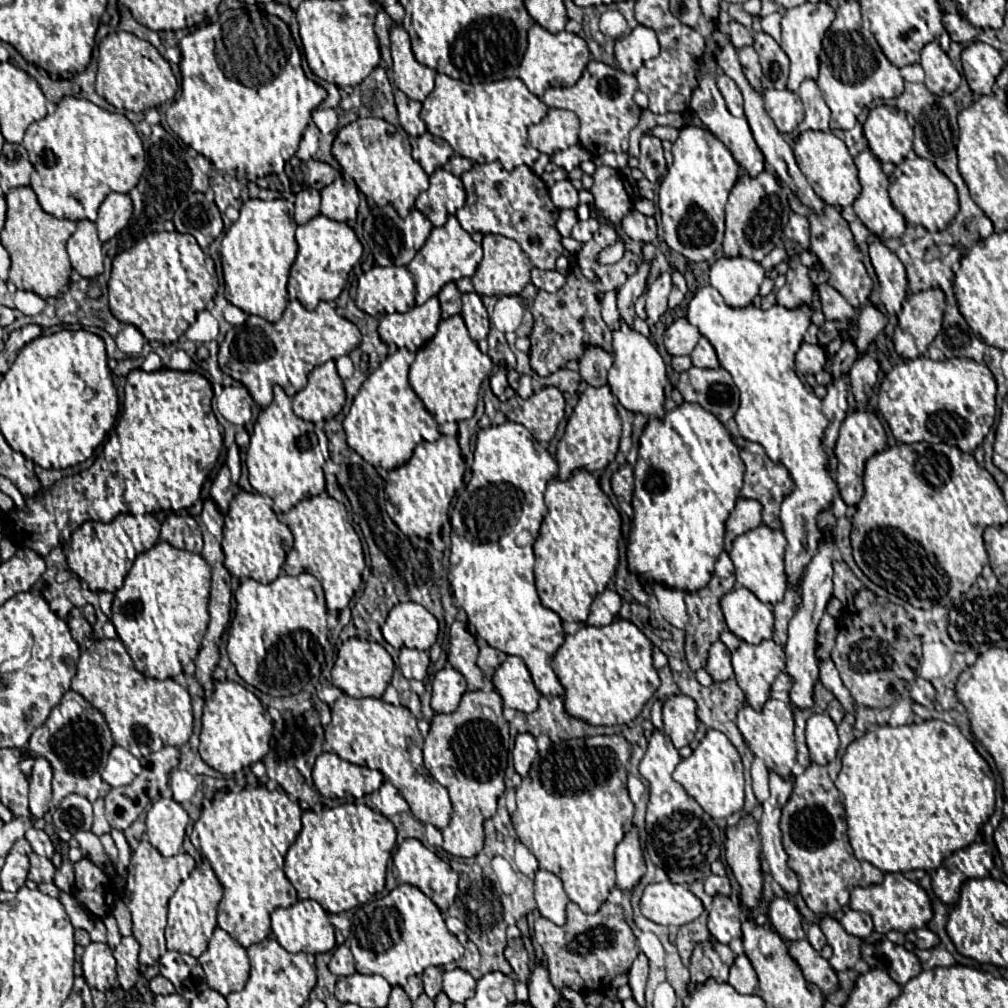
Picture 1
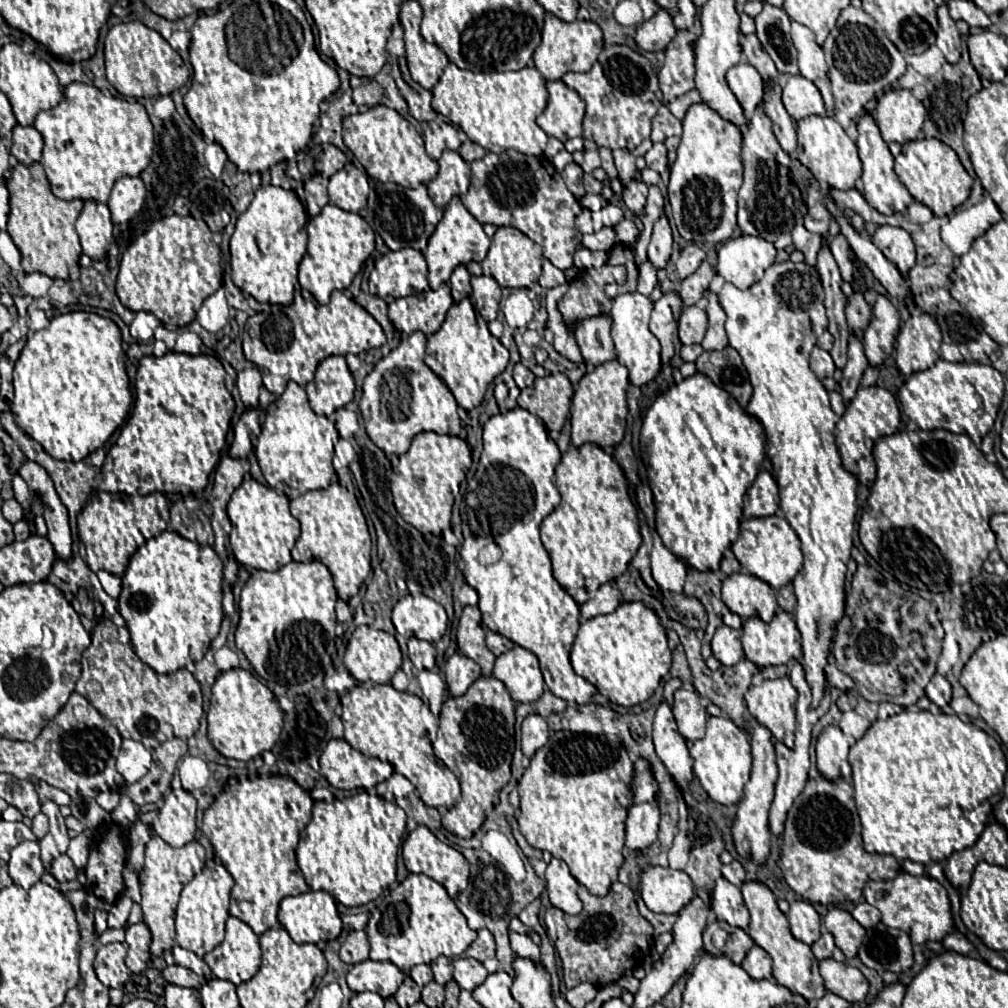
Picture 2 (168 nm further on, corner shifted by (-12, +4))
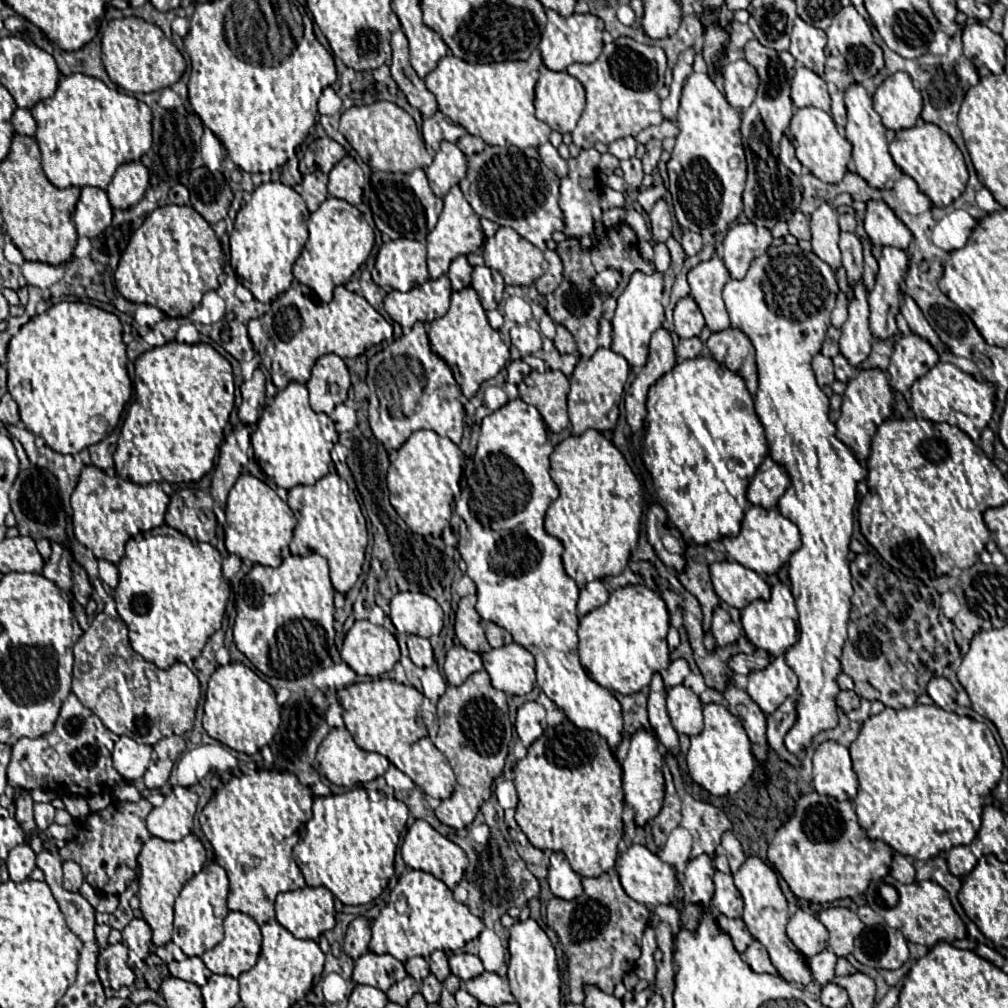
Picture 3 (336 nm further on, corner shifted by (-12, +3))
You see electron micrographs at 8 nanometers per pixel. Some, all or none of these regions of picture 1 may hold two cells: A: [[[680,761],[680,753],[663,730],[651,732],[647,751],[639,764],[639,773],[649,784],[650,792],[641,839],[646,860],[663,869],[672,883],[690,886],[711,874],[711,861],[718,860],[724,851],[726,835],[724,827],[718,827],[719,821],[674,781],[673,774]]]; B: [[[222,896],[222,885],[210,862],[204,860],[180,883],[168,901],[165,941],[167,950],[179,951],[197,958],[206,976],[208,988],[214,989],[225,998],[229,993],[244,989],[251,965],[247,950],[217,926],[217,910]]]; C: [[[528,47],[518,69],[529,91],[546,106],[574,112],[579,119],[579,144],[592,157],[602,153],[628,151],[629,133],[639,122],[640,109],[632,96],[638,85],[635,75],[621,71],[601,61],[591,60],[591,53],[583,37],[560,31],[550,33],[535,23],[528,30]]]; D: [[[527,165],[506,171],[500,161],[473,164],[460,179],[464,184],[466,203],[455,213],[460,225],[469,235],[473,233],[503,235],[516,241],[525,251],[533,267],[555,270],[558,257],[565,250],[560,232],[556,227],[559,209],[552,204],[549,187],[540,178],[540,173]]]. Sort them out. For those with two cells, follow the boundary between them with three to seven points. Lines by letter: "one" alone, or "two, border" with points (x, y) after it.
A: one
B: two, border (217, 926), (209, 936), (207, 947), (196, 957)
C: two, border (591, 60), (573, 84), (553, 85), (543, 94), (542, 99)
D: one

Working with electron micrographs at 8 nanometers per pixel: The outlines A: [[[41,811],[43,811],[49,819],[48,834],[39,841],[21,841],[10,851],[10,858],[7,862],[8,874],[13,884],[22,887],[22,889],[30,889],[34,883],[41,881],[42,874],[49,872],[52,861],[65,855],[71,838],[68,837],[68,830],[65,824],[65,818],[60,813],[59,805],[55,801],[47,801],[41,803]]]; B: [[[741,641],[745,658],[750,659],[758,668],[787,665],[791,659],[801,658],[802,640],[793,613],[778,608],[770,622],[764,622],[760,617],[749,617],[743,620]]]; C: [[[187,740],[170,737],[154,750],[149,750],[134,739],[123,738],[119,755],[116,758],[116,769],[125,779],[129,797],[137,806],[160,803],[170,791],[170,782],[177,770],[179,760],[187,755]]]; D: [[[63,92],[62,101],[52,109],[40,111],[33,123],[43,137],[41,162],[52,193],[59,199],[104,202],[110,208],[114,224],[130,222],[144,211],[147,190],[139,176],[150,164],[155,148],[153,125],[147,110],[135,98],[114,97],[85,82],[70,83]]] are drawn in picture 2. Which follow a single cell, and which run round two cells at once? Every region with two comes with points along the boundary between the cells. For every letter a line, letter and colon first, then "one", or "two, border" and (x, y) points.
A: two, border (38, 841), (39, 859), (46, 871)
B: one
C: two, border (151, 750), (152, 764), (142, 776), (126, 785)
D: two, border (138, 176), (121, 176), (111, 186), (107, 203)

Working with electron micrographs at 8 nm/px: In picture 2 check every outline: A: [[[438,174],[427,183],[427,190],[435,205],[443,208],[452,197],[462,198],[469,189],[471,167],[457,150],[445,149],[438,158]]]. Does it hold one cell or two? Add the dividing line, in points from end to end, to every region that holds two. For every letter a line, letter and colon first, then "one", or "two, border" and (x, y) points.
A: one

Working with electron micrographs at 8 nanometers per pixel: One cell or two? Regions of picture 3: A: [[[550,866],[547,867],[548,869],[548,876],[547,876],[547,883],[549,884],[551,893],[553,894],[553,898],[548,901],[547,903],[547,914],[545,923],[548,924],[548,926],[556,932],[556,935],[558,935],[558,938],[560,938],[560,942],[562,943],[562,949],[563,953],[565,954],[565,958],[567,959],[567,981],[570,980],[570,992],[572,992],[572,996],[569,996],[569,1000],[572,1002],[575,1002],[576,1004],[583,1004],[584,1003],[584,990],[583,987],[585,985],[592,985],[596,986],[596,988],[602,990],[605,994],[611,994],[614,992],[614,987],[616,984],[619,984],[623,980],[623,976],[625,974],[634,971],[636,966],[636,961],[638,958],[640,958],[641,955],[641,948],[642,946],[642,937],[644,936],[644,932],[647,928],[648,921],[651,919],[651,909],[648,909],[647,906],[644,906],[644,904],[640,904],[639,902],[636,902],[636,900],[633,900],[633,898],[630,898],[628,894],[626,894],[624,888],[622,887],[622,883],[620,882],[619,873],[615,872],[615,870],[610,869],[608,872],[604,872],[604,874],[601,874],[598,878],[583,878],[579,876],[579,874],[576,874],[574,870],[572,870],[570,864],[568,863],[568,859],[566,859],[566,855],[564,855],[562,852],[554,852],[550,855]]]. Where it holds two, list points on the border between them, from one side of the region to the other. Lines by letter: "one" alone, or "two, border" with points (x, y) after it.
A: two, border (582, 880), (582, 892), (577, 897), (569, 900), (554, 897)

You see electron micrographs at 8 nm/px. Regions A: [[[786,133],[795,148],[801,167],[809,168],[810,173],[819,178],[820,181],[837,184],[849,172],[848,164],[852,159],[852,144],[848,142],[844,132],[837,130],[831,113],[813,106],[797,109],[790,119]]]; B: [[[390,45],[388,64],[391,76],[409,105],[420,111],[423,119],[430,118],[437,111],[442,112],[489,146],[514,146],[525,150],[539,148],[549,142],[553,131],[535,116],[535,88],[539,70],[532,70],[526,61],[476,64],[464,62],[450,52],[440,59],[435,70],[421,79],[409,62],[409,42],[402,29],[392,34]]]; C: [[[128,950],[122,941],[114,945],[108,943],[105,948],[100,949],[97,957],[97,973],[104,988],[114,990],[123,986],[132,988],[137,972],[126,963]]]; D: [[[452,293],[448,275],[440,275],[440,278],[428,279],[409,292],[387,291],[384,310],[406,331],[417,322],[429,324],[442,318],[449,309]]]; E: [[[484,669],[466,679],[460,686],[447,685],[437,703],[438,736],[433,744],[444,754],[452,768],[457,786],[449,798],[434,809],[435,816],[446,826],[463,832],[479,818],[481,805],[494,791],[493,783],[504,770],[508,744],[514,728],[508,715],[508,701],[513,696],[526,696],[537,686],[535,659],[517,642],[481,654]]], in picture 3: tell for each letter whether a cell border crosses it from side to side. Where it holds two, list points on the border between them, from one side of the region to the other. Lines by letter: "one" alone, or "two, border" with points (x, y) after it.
A: one
B: two, border (423, 79), (427, 89), (435, 97), (438, 110)
C: one
D: one
E: two, border (485, 668), (491, 683), (509, 698)

